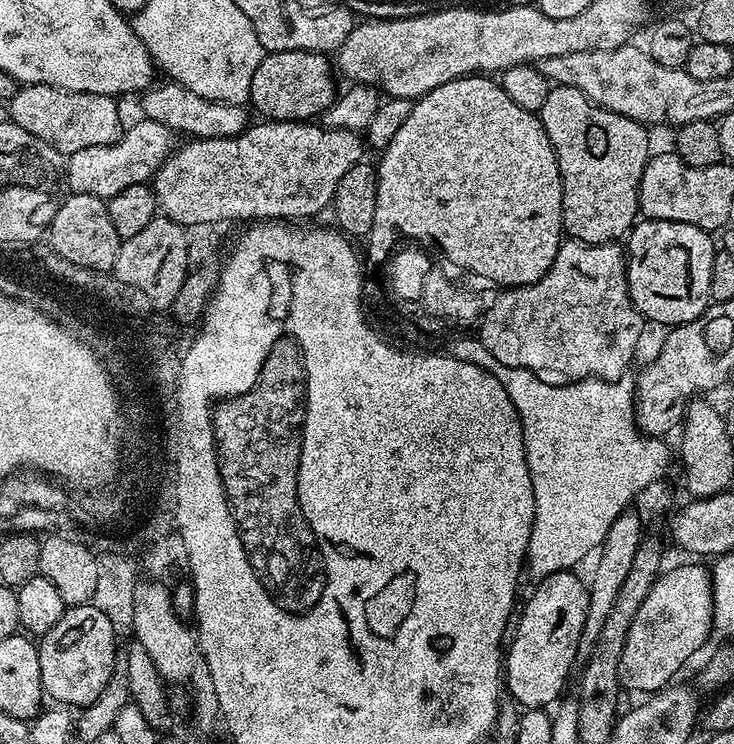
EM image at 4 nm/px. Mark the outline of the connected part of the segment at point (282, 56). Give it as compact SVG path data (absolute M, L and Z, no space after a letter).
M270 52L254 70L254 78L250 82L250 94L248 95L251 107L256 107L261 112L261 117L269 121L311 121L320 116L328 107L335 105L338 100L336 90L337 77L334 75L334 64L327 55L322 52Z

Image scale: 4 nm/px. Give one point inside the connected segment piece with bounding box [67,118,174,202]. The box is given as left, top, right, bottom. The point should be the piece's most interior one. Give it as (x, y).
(102, 171)

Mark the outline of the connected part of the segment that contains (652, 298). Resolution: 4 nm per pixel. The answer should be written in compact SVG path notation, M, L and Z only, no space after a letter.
M647 218L627 233L628 293L645 321L675 326L703 314L710 303L710 270L718 251L712 239L698 226Z

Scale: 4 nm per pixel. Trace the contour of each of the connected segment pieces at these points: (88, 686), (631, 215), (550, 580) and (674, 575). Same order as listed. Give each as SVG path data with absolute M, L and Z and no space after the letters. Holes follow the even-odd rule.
M91 604L65 607L62 618L54 622L50 631L39 637L40 673L44 695L49 701L69 709L82 710L106 690L116 664L116 628L109 613ZM69 704L69 705L68 705ZM72 707L72 708L71 708Z
M561 84L549 87L546 103L538 115L546 130L546 138L550 138L550 146L554 146L556 151L562 182L563 231L571 239L580 240L584 244L611 244L619 241L638 220L642 170L646 170L650 155L649 129L622 114L599 108L590 98L586 98L586 94L582 94L582 90Z
M572 570L550 574L535 585L532 597L525 602L524 609L523 604L519 609L506 648L502 676L506 681L507 695L509 692L513 696L509 697L521 709L547 709L548 704L555 705L568 684L572 667L577 667L578 638L582 638L582 626L586 622L588 609L588 584L580 581L576 574Z
M692 562L696 564L682 564L680 566L674 567L672 570L663 571L655 583L651 586L648 596L646 596L642 606L638 608L636 616L630 626L626 642L624 644L624 650L622 652L622 658L619 664L618 676L621 687L625 690L632 690L634 692L644 692L640 694L651 694L653 692L658 692L664 687L667 687L676 677L674 677L682 668L682 666L705 644L706 640L712 635L714 630L713 622L713 590L712 590L712 578L709 569L705 566L702 567L698 562Z

